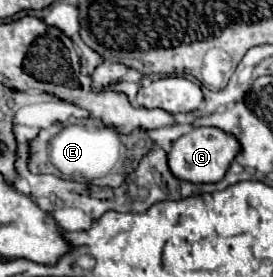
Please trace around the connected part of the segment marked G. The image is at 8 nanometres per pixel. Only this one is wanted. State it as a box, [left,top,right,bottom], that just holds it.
[167,127,239,183]

